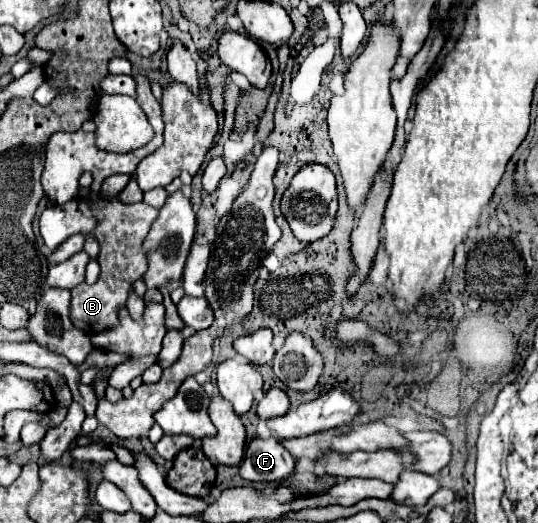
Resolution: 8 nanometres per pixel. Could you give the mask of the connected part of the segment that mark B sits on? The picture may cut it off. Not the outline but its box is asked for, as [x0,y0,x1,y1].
[71,195,159,333]

